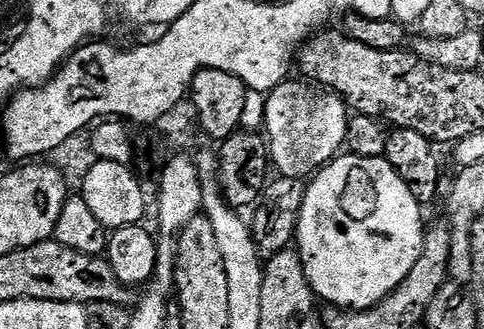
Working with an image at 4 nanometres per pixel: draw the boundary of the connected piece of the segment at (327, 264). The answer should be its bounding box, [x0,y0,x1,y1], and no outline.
[296,151,426,309]

